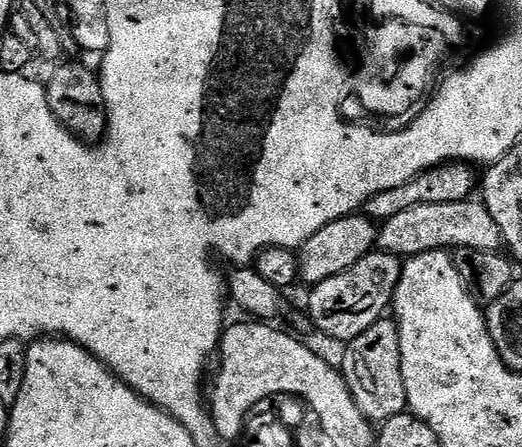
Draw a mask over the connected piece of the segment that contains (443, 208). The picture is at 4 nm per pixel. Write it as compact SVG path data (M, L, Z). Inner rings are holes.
M455 200L455 204L418 204L391 216L391 220L380 223L377 231L376 249L394 254L396 258L408 260L417 254L436 250L456 252L475 248L483 252L500 251L503 246L501 229L495 224L491 212L487 212L480 200Z

